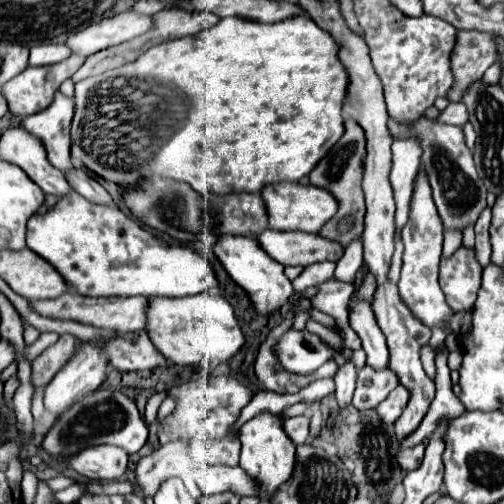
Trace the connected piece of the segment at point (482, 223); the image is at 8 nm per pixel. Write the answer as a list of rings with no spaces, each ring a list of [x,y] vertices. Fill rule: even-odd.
[[[484,208],[480,218],[476,220],[476,256],[482,266],[490,264],[492,244],[490,244],[490,222],[492,222],[492,208]]]

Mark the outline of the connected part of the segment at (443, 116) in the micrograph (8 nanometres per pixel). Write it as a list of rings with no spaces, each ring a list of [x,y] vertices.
[[[459,102],[449,103],[446,109],[435,120],[446,124],[463,126],[467,123],[468,118],[469,114],[466,106],[462,102]]]

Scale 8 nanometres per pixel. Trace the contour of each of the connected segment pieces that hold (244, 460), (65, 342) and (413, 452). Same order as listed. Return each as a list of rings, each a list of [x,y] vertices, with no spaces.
[[[260,414],[246,422],[240,428],[240,442],[242,442],[242,452],[240,452],[240,468],[258,484],[260,490],[260,500],[270,500],[272,494],[292,478],[294,472],[294,444],[292,440],[284,434],[282,422],[278,416],[272,414]]]
[[[62,334],[56,344],[46,348],[34,362],[32,362],[32,382],[34,386],[48,384],[54,378],[54,372],[74,354],[76,338],[72,334]]]
[[[418,444],[414,448],[398,450],[396,452],[396,462],[400,464],[402,470],[410,472],[410,470],[414,470],[414,468],[418,468],[422,464],[422,456],[424,456],[424,444]]]

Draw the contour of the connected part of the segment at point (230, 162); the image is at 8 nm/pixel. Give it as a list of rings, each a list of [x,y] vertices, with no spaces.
[[[230,16],[230,18],[222,18],[214,28],[208,28],[196,36],[184,36],[184,38],[178,38],[178,40],[170,40],[170,42],[162,42],[158,46],[152,46],[148,48],[146,52],[142,52],[138,56],[138,60],[114,70],[114,72],[108,72],[106,76],[124,76],[124,78],[154,78],[156,82],[170,82],[170,86],[188,98],[188,104],[190,104],[190,110],[188,110],[188,118],[186,118],[186,124],[176,132],[172,134],[168,140],[166,140],[166,154],[156,154],[144,168],[136,170],[136,178],[120,178],[120,122],[108,122],[108,116],[104,118],[72,118],[72,128],[70,128],[70,138],[72,138],[72,146],[70,146],[70,154],[72,154],[72,164],[76,168],[86,168],[90,170],[94,176],[98,178],[104,178],[108,182],[114,182],[120,186],[122,192],[130,190],[130,188],[140,188],[140,180],[142,178],[150,178],[150,176],[160,176],[160,178],[168,178],[168,180],[176,180],[176,182],[186,182],[188,186],[192,186],[196,192],[200,194],[218,194],[218,196],[226,196],[226,194],[238,194],[238,192],[262,192],[264,186],[268,184],[276,184],[276,182],[298,182],[300,178],[308,176],[308,172],[318,164],[320,158],[326,156],[326,152],[340,140],[342,132],[344,132],[344,120],[342,120],[342,102],[344,102],[344,96],[346,96],[346,86],[348,86],[348,76],[338,60],[338,46],[334,42],[334,38],[318,28],[314,24],[314,20],[310,20],[308,16],[294,16],[290,20],[282,20],[282,22],[276,22],[276,24],[262,24],[262,22],[254,22],[254,20],[246,20],[246,18],[236,18],[236,16]]]

